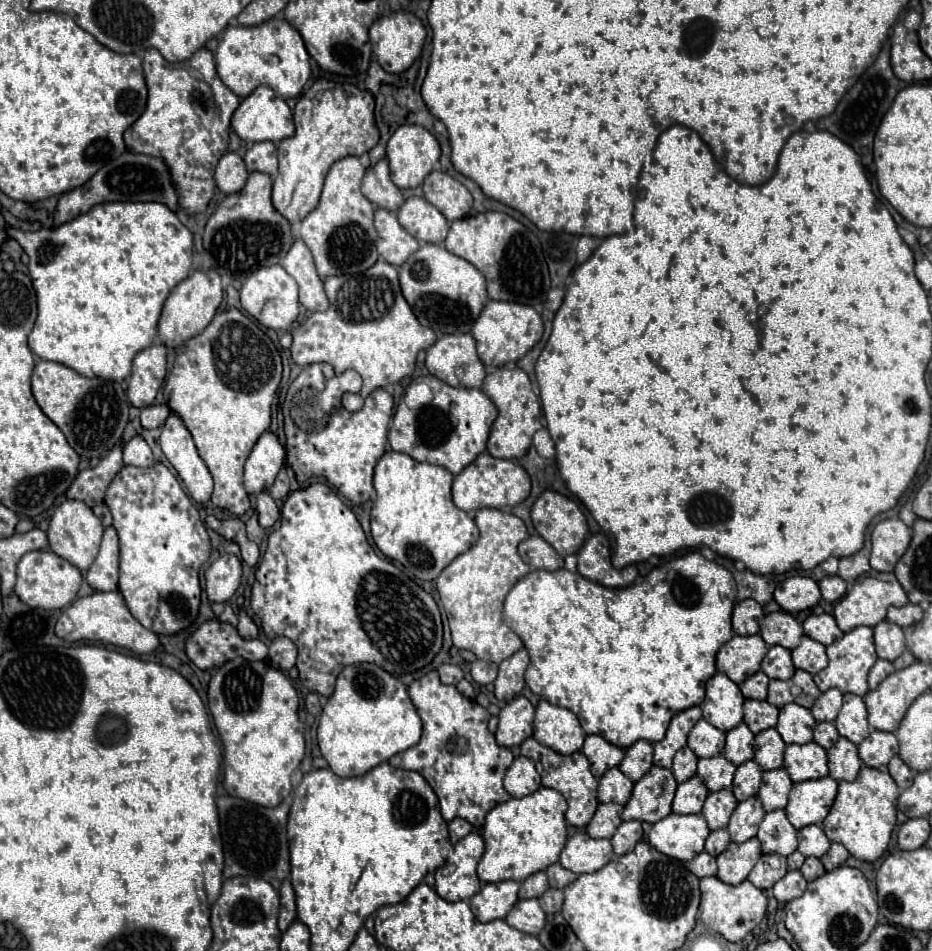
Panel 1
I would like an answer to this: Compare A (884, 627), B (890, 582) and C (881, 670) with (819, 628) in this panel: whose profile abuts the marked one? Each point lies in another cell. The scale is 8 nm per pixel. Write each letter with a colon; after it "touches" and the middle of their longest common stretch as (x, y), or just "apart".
A: apart
B: touches (836, 621)
C: apart

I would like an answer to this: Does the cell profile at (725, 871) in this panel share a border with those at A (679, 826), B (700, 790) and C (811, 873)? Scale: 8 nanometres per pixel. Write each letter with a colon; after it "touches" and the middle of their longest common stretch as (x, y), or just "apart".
A: apart
B: apart
C: apart

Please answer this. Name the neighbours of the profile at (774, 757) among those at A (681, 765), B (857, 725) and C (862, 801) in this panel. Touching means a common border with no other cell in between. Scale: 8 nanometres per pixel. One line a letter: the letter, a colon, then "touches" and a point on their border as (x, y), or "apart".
A: apart
B: apart
C: apart

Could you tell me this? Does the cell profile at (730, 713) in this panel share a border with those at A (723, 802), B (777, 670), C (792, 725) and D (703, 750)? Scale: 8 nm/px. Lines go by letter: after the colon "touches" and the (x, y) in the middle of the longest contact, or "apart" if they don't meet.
A: apart
B: apart
C: apart
D: touches (712, 725)

